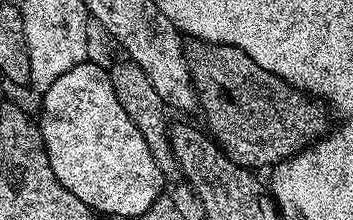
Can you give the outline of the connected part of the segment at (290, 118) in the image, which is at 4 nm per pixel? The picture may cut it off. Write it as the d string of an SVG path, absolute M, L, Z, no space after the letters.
M191 38L185 51L195 98L207 119L206 131L239 167L266 169L291 159L327 135L328 105L262 68L243 48Z

